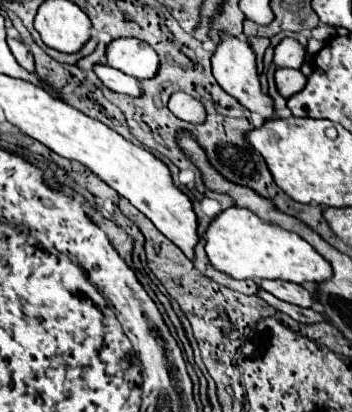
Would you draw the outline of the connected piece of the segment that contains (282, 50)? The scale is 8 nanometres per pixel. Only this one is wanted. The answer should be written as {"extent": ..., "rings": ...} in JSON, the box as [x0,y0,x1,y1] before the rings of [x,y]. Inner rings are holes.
{"extent":[274,38,304,68],"rings":[[[284,38],[274,50],[274,64],[278,68],[300,68],[304,64],[304,46],[294,38]]]}

